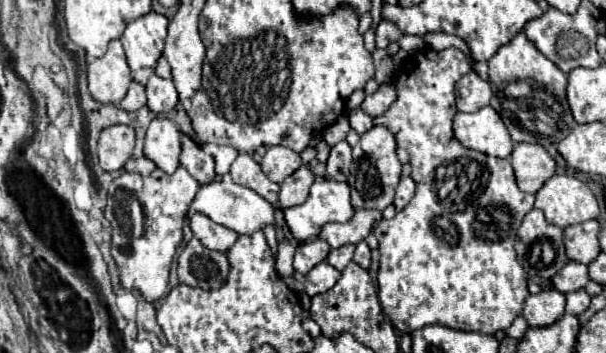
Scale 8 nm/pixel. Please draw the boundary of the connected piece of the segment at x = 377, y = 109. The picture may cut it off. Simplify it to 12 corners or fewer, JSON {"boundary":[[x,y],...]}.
{"boundary":[[391,84],[365,96],[361,110],[377,118],[397,100]]}

